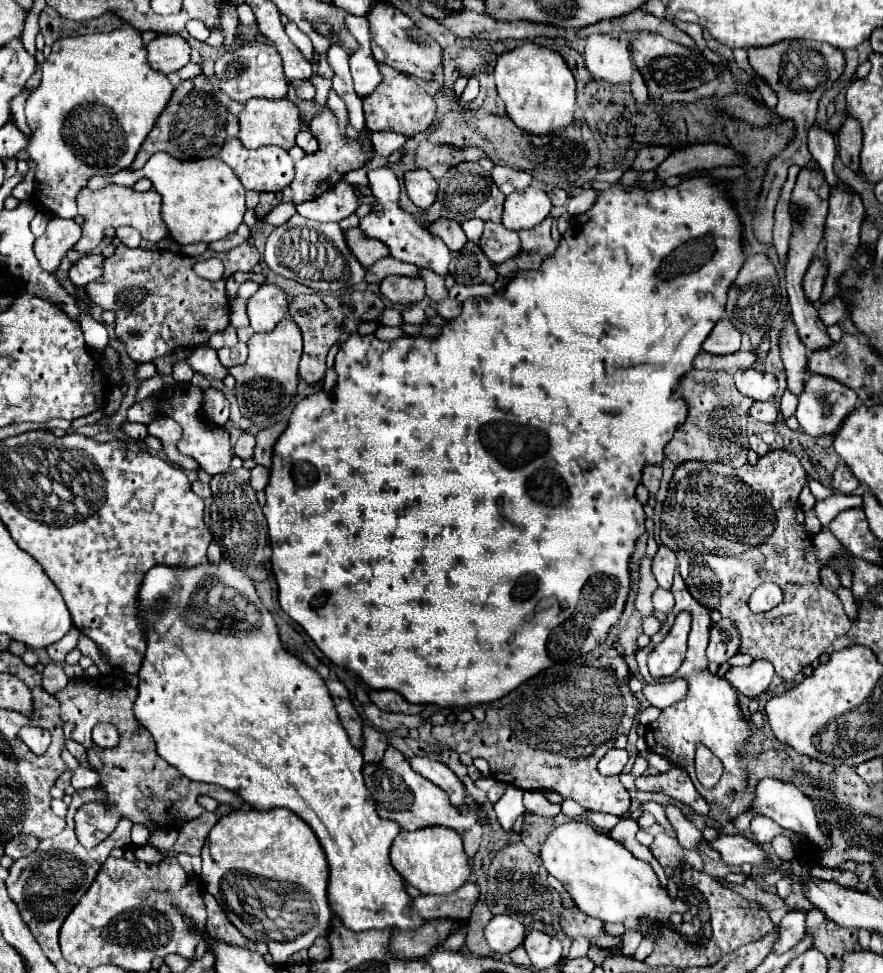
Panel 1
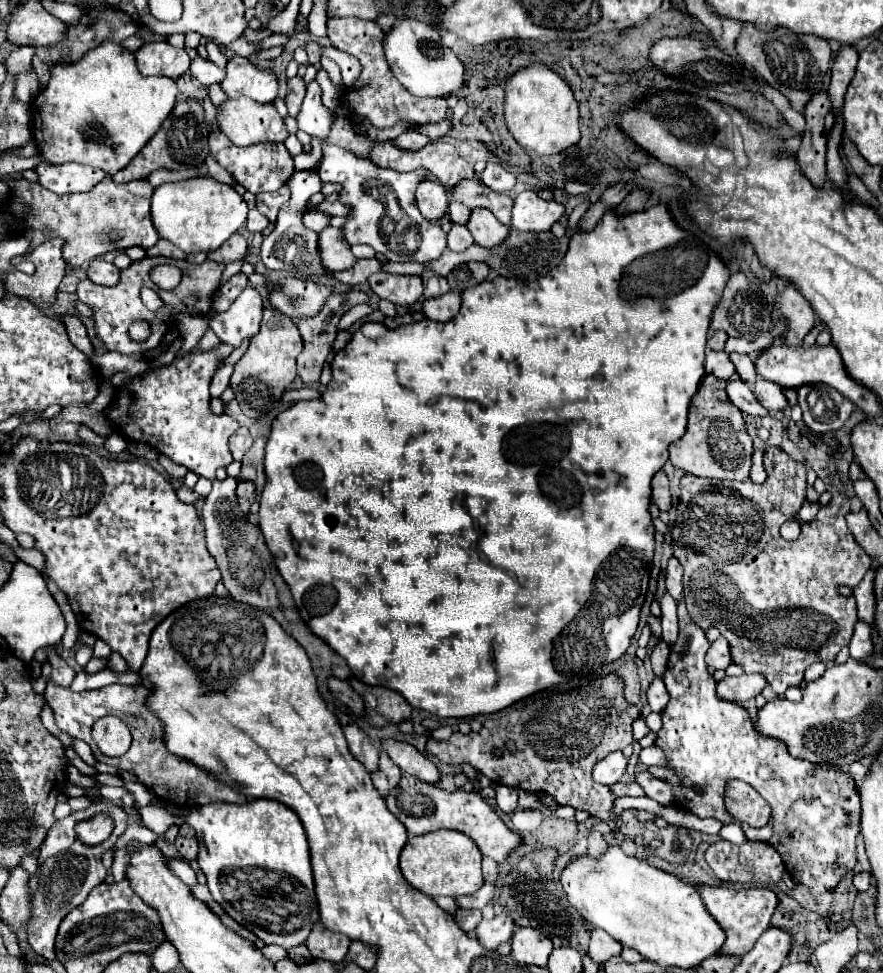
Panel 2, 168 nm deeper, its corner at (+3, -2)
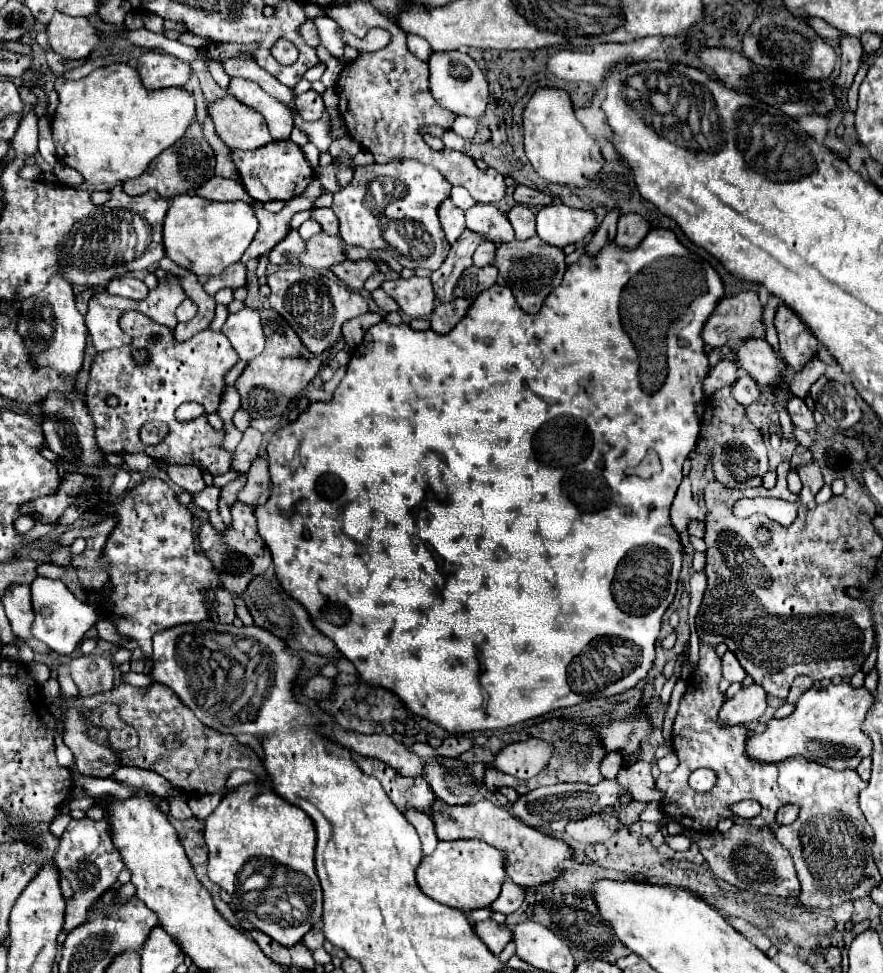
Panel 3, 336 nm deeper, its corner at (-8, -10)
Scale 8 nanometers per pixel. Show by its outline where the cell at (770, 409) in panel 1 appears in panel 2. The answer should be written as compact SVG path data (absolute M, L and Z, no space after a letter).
M732 377L732 379L728 381L726 391L728 391L728 399L730 399L738 409L742 409L744 413L756 415L756 417L768 415L768 411L758 403L758 399L756 399L752 387L750 387L748 383L744 383L742 379Z

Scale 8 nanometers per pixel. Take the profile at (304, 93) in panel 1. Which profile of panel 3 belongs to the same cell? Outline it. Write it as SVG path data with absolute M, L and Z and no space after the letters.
M313 89L305 91L303 95L297 95L295 105L297 105L299 115L301 115L305 121L317 121L317 119L323 117L323 111L325 111L321 95L315 93Z

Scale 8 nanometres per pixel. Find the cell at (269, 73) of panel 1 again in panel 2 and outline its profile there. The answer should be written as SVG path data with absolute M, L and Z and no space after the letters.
M234 55L228 65L228 73L220 83L230 99L250 97L260 105L272 103L278 95L276 75L266 67L254 67L246 57Z

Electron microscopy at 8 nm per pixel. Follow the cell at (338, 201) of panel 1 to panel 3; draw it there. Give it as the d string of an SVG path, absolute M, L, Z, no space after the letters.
M307 219L301 227L299 227L299 235L307 241L307 239L311 239L315 233L319 233L321 231L321 227L319 227L319 223L315 221L315 219Z

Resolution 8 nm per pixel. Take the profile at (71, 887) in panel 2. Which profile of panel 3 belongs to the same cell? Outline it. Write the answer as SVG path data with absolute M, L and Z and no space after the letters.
M89 817L81 821L71 821L67 831L61 835L59 851L53 857L59 873L71 883L73 897L65 901L65 931L73 931L85 917L91 905L111 889L111 885L117 881L117 875L123 869L121 853L113 843L111 835L111 823L109 819L91 821Z

